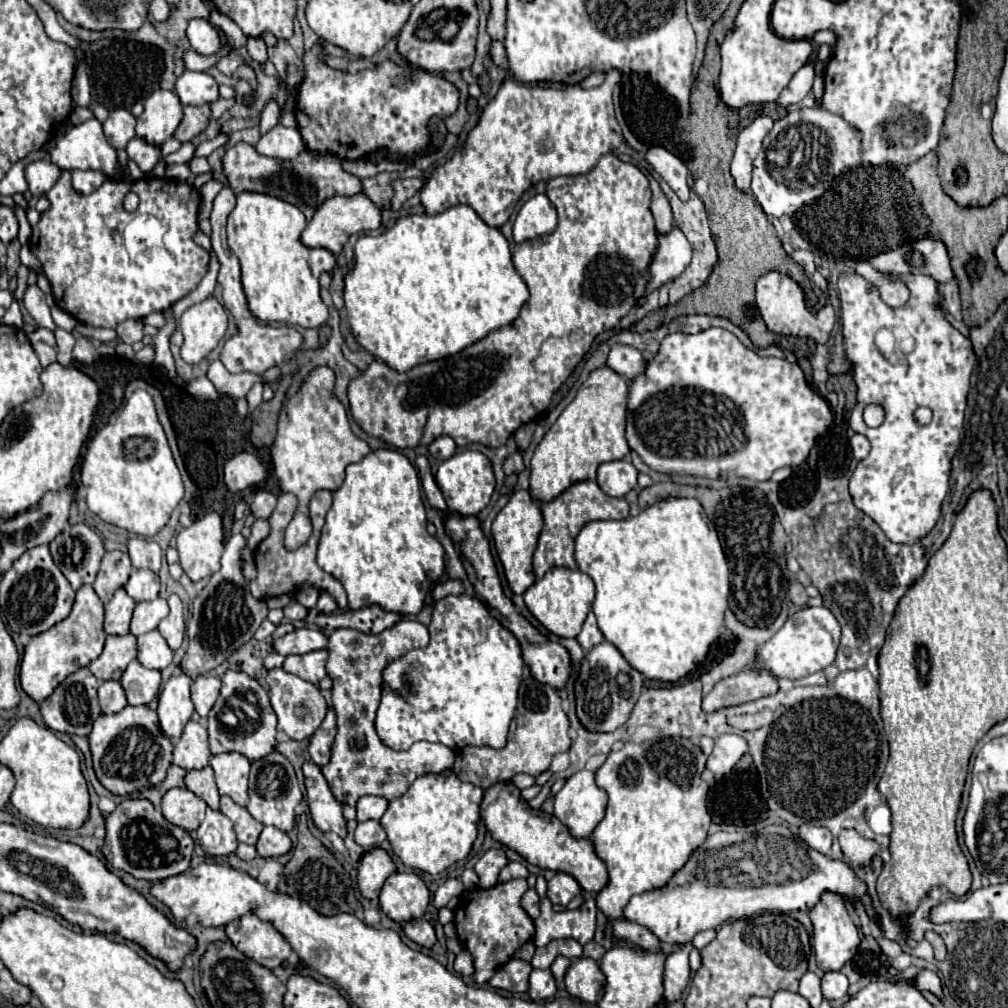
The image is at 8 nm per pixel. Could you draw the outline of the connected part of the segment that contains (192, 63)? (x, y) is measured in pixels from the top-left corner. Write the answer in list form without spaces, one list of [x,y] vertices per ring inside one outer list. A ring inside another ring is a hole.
[[[222,46],[222,52],[218,52],[218,56],[198,56],[198,52],[194,50],[186,50],[184,52],[184,64],[186,64],[186,70],[192,70],[192,72],[204,72],[212,66],[216,66],[224,56],[230,54],[230,46]]]

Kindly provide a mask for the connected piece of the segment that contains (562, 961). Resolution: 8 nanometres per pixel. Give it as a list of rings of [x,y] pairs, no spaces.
[[[558,956],[558,958],[552,962],[550,970],[552,970],[552,974],[554,974],[554,978],[556,978],[556,982],[558,982],[558,984],[562,984],[564,974],[566,974],[566,970],[568,970],[568,966],[570,966],[570,964],[572,964],[572,962],[570,962],[566,956]]]

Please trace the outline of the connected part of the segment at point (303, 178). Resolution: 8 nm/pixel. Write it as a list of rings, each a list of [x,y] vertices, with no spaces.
[[[238,142],[236,146],[228,148],[222,156],[222,170],[228,178],[228,186],[234,194],[240,192],[260,192],[270,194],[280,200],[286,200],[294,206],[306,204],[306,206],[320,206],[326,198],[332,196],[354,196],[362,192],[361,179],[345,172],[341,166],[341,160],[330,154],[316,154],[304,150],[294,160],[276,160],[268,158],[256,152],[254,146],[246,142]]]

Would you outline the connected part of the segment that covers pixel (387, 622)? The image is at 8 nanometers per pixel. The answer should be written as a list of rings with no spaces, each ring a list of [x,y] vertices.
[[[378,606],[374,608],[362,608],[362,612],[346,610],[338,614],[318,614],[314,618],[314,624],[324,630],[334,630],[334,628],[354,628],[366,634],[380,634],[382,630],[394,626],[402,618],[396,616],[394,612],[380,610]]]

